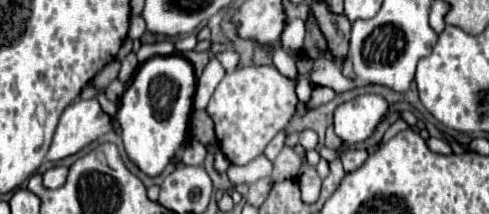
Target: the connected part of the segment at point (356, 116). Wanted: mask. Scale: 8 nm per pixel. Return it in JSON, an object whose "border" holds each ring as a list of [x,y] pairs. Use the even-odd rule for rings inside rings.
{"border":[[[363,94],[335,110],[335,134],[347,144],[365,142],[383,116],[389,110],[389,102],[379,94]]]}

